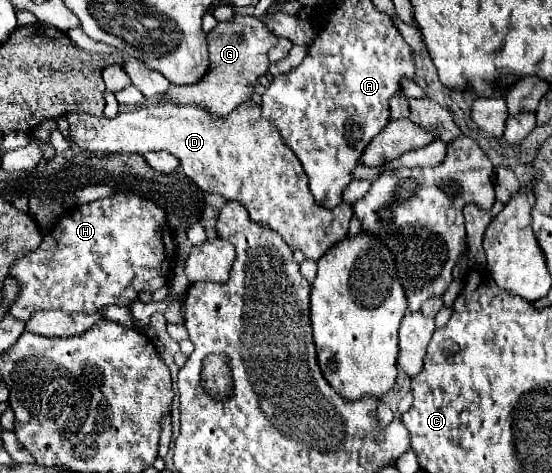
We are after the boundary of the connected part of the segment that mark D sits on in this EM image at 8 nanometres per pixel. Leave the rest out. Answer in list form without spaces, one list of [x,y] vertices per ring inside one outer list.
[[[161,100],[153,106],[137,108],[127,114],[119,114],[115,118],[105,116],[91,116],[91,114],[69,114],[69,138],[75,148],[89,154],[145,154],[151,150],[165,150],[181,160],[181,170],[201,188],[207,192],[221,194],[227,200],[241,202],[255,222],[267,224],[273,228],[281,238],[287,242],[291,250],[301,250],[307,260],[319,260],[327,250],[339,244],[347,236],[349,220],[351,220],[351,206],[343,204],[337,208],[321,208],[313,200],[309,192],[307,174],[301,168],[297,156],[281,142],[279,132],[261,118],[259,106],[251,100],[239,104],[227,118],[215,120],[199,106],[175,106],[167,100]]]

